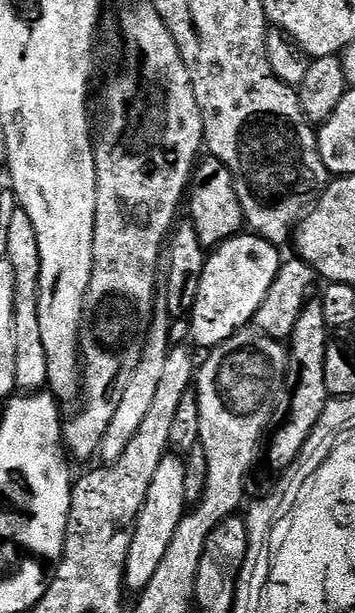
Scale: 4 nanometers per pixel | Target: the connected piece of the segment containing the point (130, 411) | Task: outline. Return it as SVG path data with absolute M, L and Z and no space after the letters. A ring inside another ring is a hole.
M156 301L154 313L145 330L142 351L135 362L135 371L129 376L129 384L125 384L125 392L121 392L121 404L117 404L117 412L113 415L113 420L99 445L98 457L104 458L102 460L104 463L110 464L121 460L125 448L129 448L129 440L133 440L133 436L137 436L137 428L141 428L141 423L145 421L145 415L153 405L153 399L164 370L165 356L173 342L171 325L173 325L173 319L167 310L166 301Z

